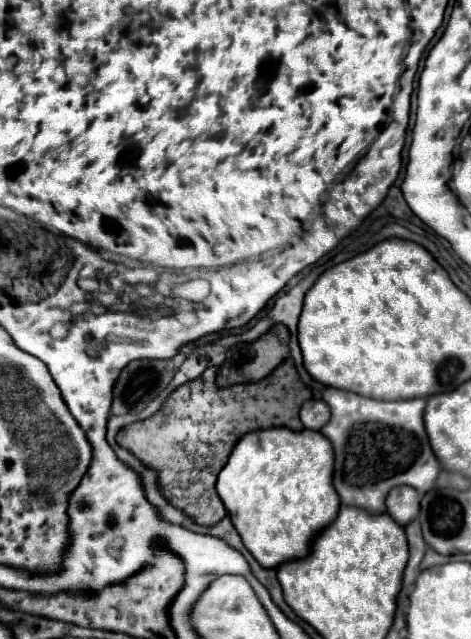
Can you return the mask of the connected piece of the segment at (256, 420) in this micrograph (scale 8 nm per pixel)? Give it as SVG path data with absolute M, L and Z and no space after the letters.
M291 357L287 361L257 383L233 385L227 389L215 385L215 367L209 367L201 375L201 381L187 381L175 389L157 415L119 431L117 443L131 451L143 465L157 471L161 493L173 507L181 509L197 525L211 527L227 515L215 491L215 483L235 443L251 431L271 427L287 427L291 431L303 429L299 409L313 397L313 393L299 379Z

